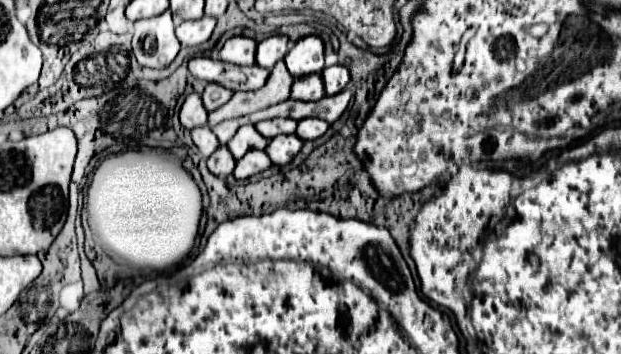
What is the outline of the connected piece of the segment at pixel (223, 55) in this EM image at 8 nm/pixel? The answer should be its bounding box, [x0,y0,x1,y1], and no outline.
[218,36,256,66]

